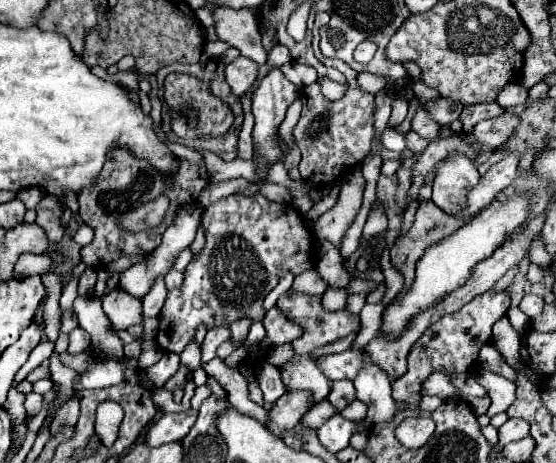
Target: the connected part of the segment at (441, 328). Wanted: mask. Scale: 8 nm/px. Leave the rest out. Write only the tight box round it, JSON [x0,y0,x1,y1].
[391,292,509,405]

